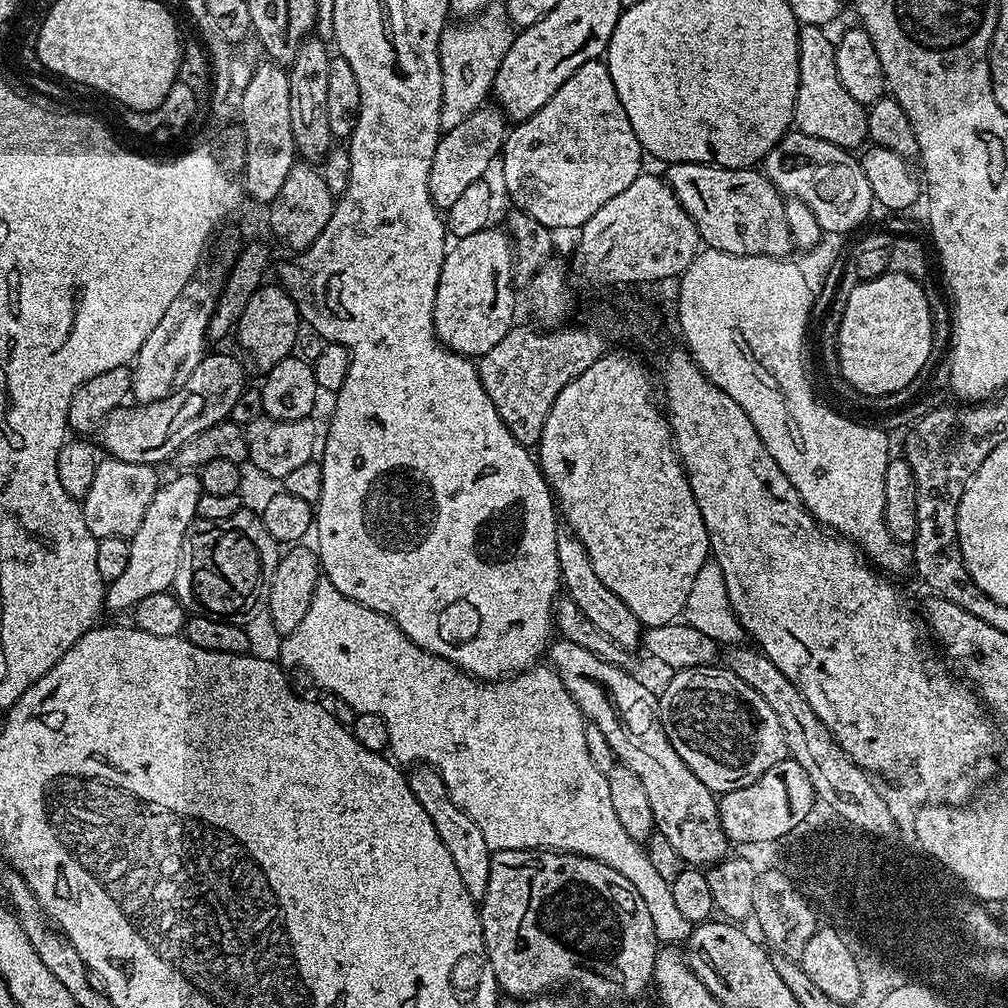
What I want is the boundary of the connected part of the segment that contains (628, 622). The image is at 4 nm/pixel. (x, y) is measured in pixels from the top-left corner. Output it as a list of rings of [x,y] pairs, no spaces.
[[[560,530],[556,534],[556,545],[558,546],[558,570],[560,571],[560,583],[563,591],[582,609],[582,614],[602,630],[602,634],[610,634],[618,646],[629,650],[639,649],[642,644],[642,625],[638,618],[634,618],[634,613],[630,611],[630,606],[614,594],[614,590],[609,590],[607,586],[602,586],[602,578],[594,574],[594,566],[590,566],[590,554],[586,554],[586,548],[571,530]]]

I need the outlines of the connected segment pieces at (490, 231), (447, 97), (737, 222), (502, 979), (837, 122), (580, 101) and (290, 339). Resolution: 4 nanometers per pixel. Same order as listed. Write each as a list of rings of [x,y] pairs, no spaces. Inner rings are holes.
[[[495,226],[478,230],[478,234],[456,240],[453,245],[445,251],[438,294],[434,298],[436,339],[458,354],[479,358],[497,346],[514,327],[514,245],[509,233],[499,232]]]
[[[485,10],[463,22],[453,23],[445,27],[440,35],[440,65],[442,66],[442,106],[440,107],[440,123],[448,126],[457,118],[469,116],[489,99],[492,83],[498,74],[498,66],[502,66],[502,58],[506,58],[506,50],[510,50],[514,35],[513,25],[503,11]]]
[[[670,164],[666,168],[666,179],[672,185],[674,194],[678,198],[678,202],[686,210],[686,214],[690,214],[690,218],[696,223],[696,229],[700,235],[701,241],[707,247],[714,250],[722,250],[730,254],[738,254],[739,256],[779,256],[781,258],[789,255],[788,251],[793,251],[794,241],[792,238],[792,231],[788,225],[786,218],[786,210],[784,209],[786,200],[780,195],[778,189],[768,181],[767,176],[763,171],[757,170],[755,167],[751,168],[715,168],[712,164]]]
[[[502,850],[501,852],[492,853],[492,861],[490,862],[490,882],[486,882],[486,894],[484,899],[479,901],[480,921],[482,922],[482,934],[484,935],[484,945],[488,951],[490,958],[490,966],[494,970],[494,978],[496,979],[499,991],[508,998],[535,998],[545,994],[552,994],[557,991],[559,984],[577,984],[584,992],[589,992],[596,1000],[629,1000],[635,1001],[637,998],[645,995],[644,991],[649,991],[652,984],[652,975],[654,974],[654,958],[658,941],[654,934],[654,922],[650,922],[650,910],[646,910],[646,902],[642,902],[642,894],[638,894],[638,890],[634,890],[633,884],[627,878],[622,878],[622,874],[618,874],[618,870],[614,870],[610,866],[606,866],[602,862],[598,862],[594,858],[586,858],[585,856],[575,856],[572,852],[549,852],[547,850]]]
[[[805,24],[798,38],[798,94],[792,119],[795,127],[810,138],[830,142],[839,148],[856,150],[868,140],[868,114],[865,105],[850,98],[838,78],[836,46],[819,24]]]
[[[603,59],[591,60],[582,66],[578,66],[578,70],[574,70],[574,74],[570,74],[570,78],[566,78],[566,82],[562,82],[562,86],[558,86],[558,90],[550,98],[550,102],[546,102],[546,106],[542,106],[542,110],[538,110],[530,118],[519,121],[515,125],[516,128],[507,133],[504,137],[504,146],[502,149],[502,161],[500,172],[504,175],[504,188],[508,191],[508,196],[513,200],[515,207],[519,211],[525,212],[530,218],[538,218],[538,222],[542,222],[542,226],[559,230],[559,228],[573,228],[579,230],[584,227],[590,217],[598,214],[598,210],[602,210],[602,206],[606,206],[606,202],[610,202],[610,198],[615,198],[618,194],[622,194],[622,190],[626,190],[626,186],[630,186],[630,182],[634,182],[634,178],[638,178],[642,174],[640,163],[646,160],[646,153],[640,147],[638,142],[638,134],[634,134],[634,126],[630,126],[630,118],[626,118],[626,110],[622,107],[622,98],[618,98],[618,90],[614,90],[614,78],[610,78],[610,70],[607,63]]]
[[[265,282],[246,302],[246,310],[242,310],[242,318],[234,329],[234,337],[240,343],[240,348],[257,364],[261,370],[274,367],[287,356],[293,355],[296,339],[300,336],[302,321],[300,312],[290,294],[281,288],[279,283]]]

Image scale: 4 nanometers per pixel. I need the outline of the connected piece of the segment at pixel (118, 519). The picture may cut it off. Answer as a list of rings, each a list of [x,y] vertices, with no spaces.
[[[111,458],[99,461],[94,470],[94,482],[90,482],[90,490],[86,490],[80,505],[86,518],[86,530],[89,537],[130,538],[142,526],[142,517],[146,514],[146,506],[150,506],[150,498],[154,498],[160,487],[161,477],[156,477],[157,469],[151,464],[135,464]]]

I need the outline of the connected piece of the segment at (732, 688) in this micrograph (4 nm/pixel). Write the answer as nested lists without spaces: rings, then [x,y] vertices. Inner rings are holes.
[[[709,666],[707,668],[682,668],[671,673],[672,681],[664,688],[664,693],[659,693],[660,702],[660,721],[664,727],[666,738],[670,738],[670,746],[674,746],[674,750],[678,750],[678,758],[682,758],[682,762],[686,762],[686,766],[690,766],[690,770],[694,770],[694,774],[698,774],[698,779],[705,784],[710,791],[723,794],[730,790],[742,790],[742,786],[750,786],[750,782],[757,780],[762,774],[766,774],[766,770],[770,770],[779,760],[788,756],[788,747],[786,746],[786,738],[782,734],[782,726],[778,722],[778,714],[774,714],[774,710],[770,710],[766,698],[762,698],[762,694],[758,694],[758,690],[754,690],[750,686],[746,686],[746,682],[742,678],[738,678],[732,672],[729,672],[724,666]]]

